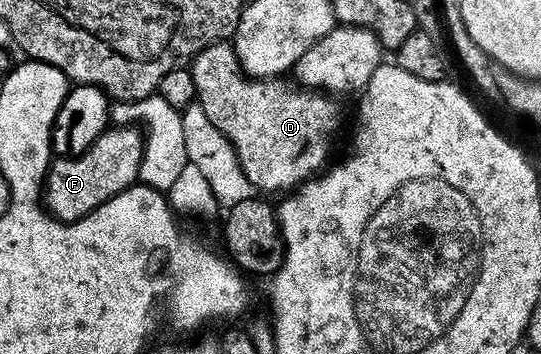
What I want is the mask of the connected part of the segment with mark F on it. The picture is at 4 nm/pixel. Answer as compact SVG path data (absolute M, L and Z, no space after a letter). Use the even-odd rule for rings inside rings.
M110 125L107 126L96 141L84 152L73 157L58 157L50 164L50 171L46 174L44 184L44 206L53 218L61 223L74 223L83 219L88 213L92 213L100 205L104 205L112 197L116 197L121 191L126 191L139 182L138 170L142 164L142 145L144 135L134 125Z

